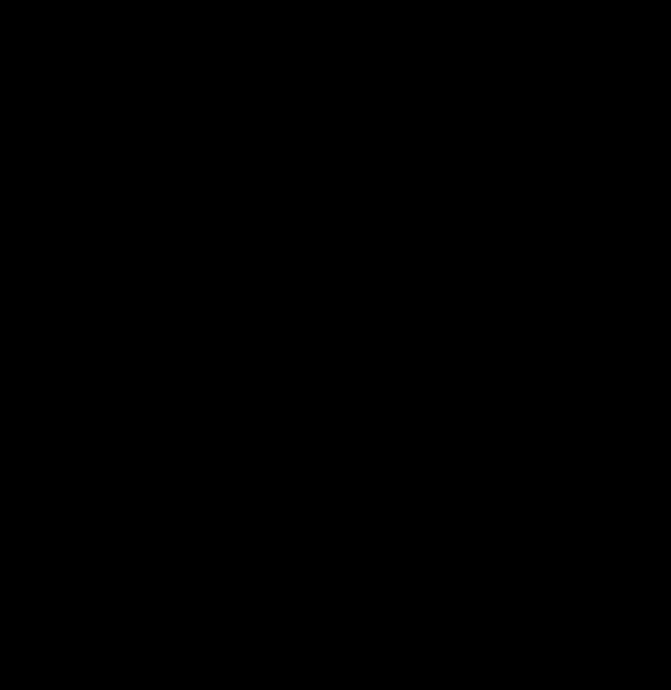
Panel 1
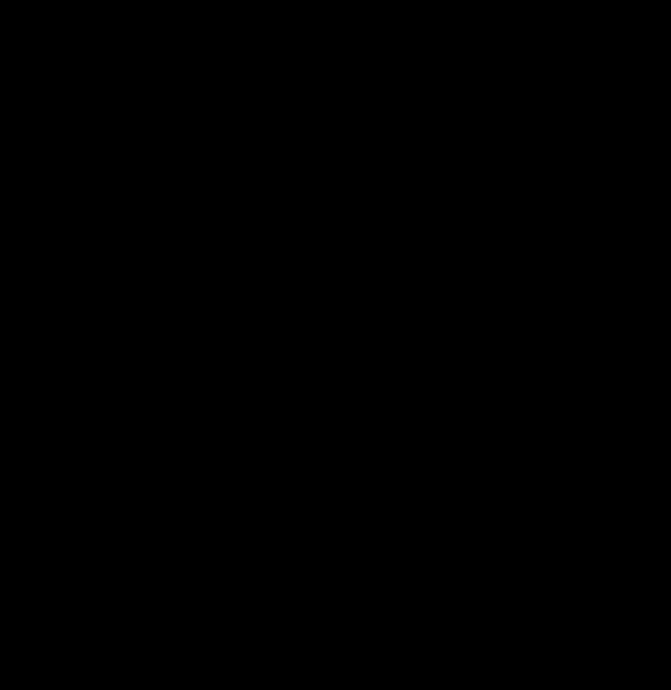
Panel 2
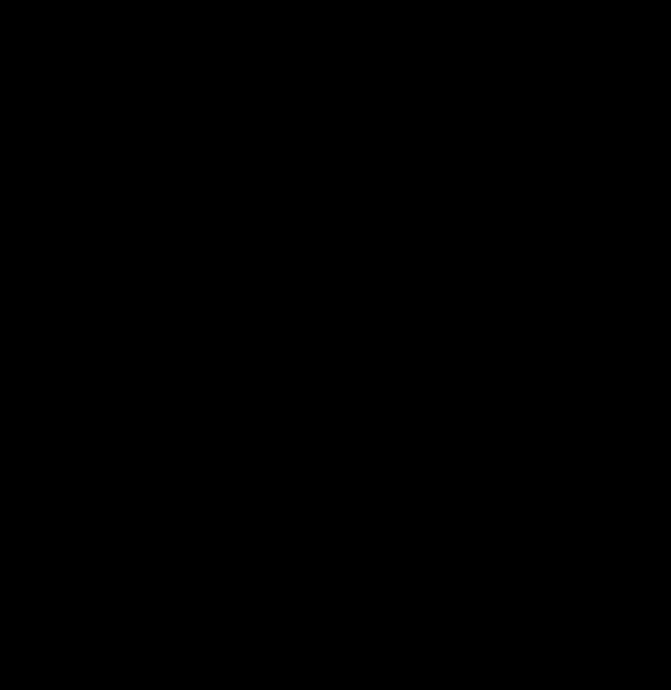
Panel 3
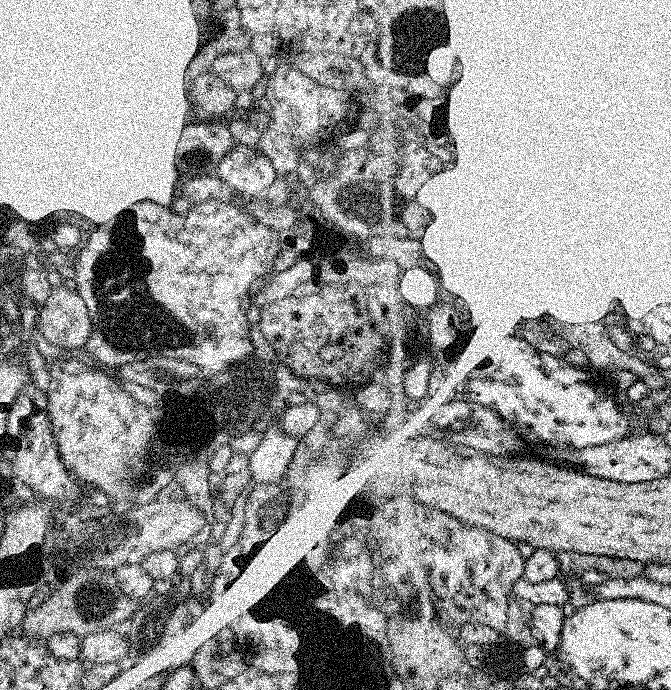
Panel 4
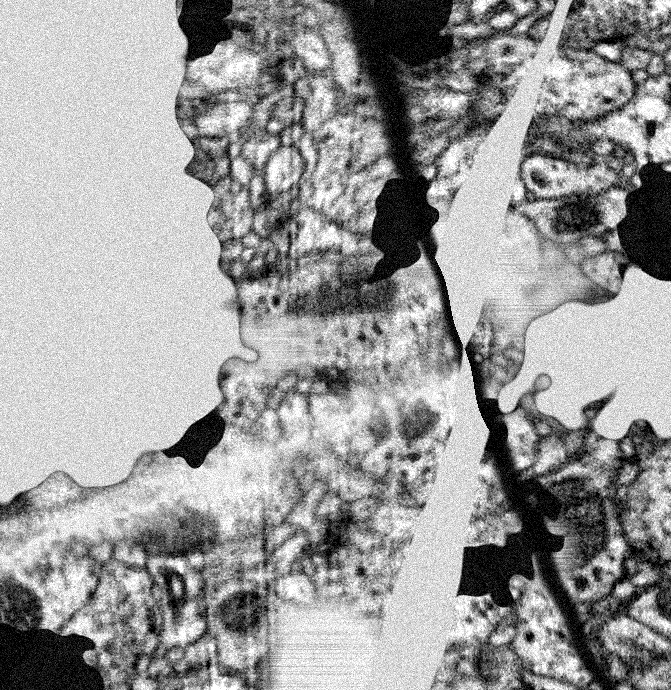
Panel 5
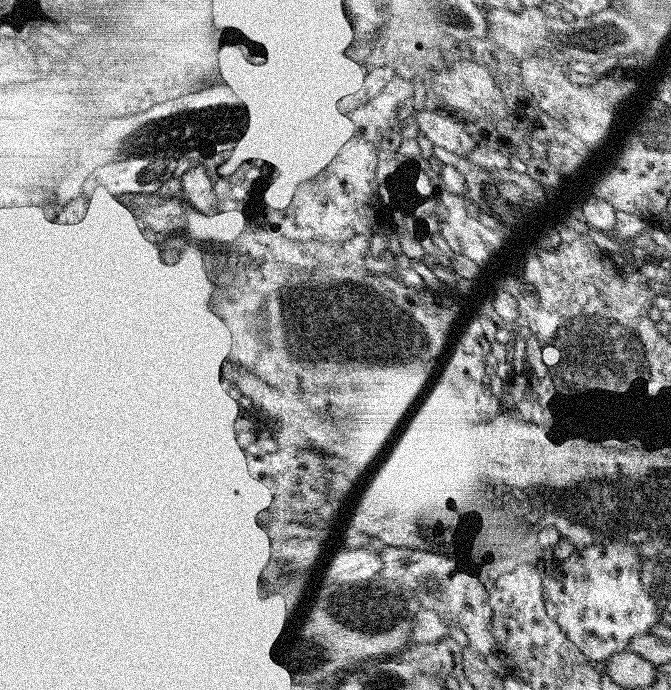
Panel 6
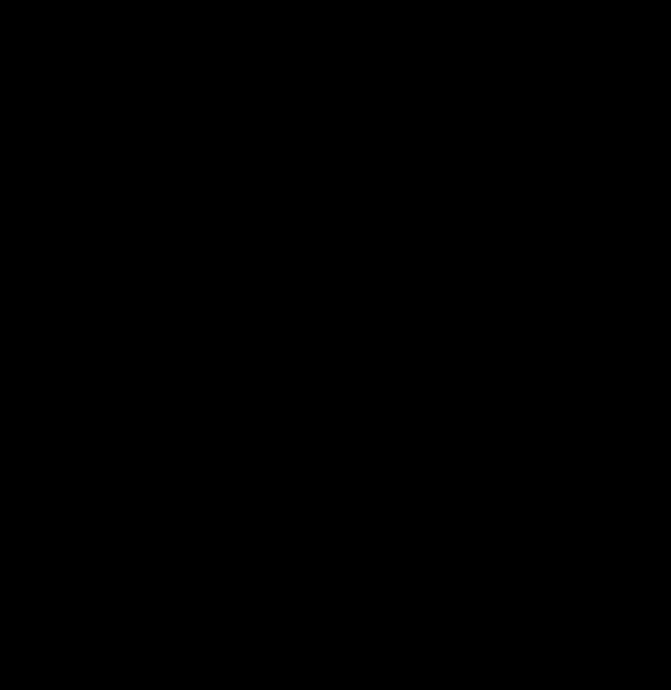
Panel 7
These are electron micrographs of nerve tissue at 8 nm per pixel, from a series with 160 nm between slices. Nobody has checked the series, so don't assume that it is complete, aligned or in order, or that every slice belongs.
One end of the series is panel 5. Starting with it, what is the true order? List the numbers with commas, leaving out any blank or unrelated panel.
5, 6, 4

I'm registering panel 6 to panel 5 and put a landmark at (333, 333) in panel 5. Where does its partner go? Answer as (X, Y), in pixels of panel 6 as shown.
(381, 367)

